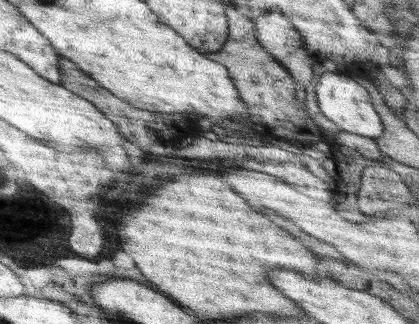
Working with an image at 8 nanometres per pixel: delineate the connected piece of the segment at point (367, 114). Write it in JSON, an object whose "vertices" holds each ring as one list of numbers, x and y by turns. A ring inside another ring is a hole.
{"vertices":[[329,66,329,71,320,75,314,91,316,92,316,101,319,103,318,109,340,130,369,138,378,137,383,132,382,121,370,101,366,88,346,76,339,67,334,69]]}

